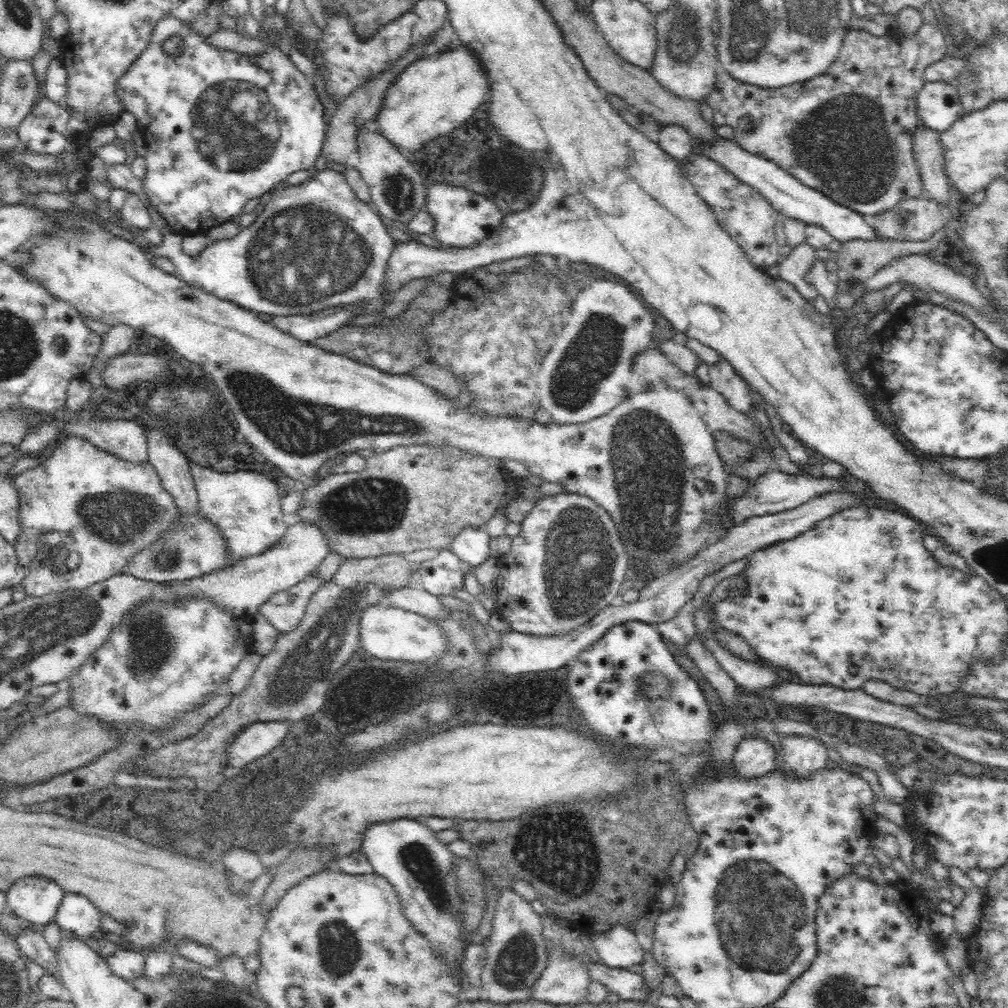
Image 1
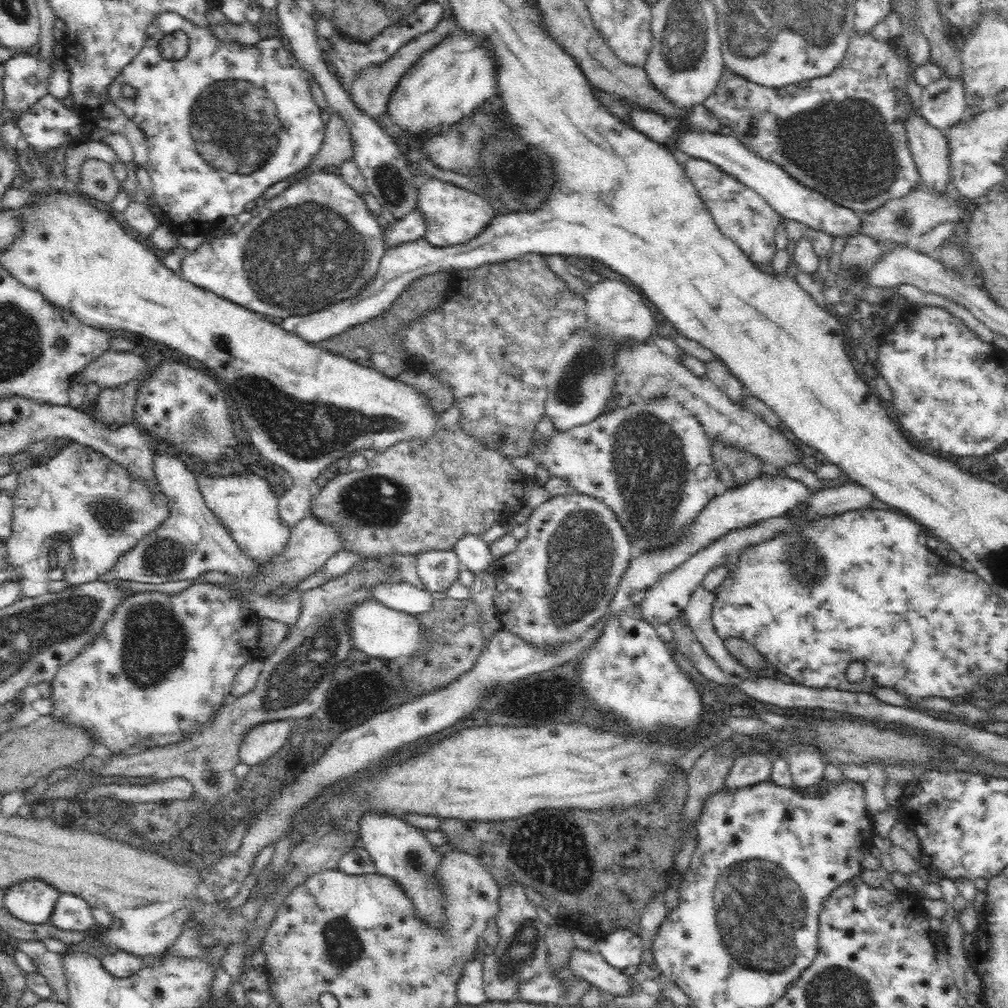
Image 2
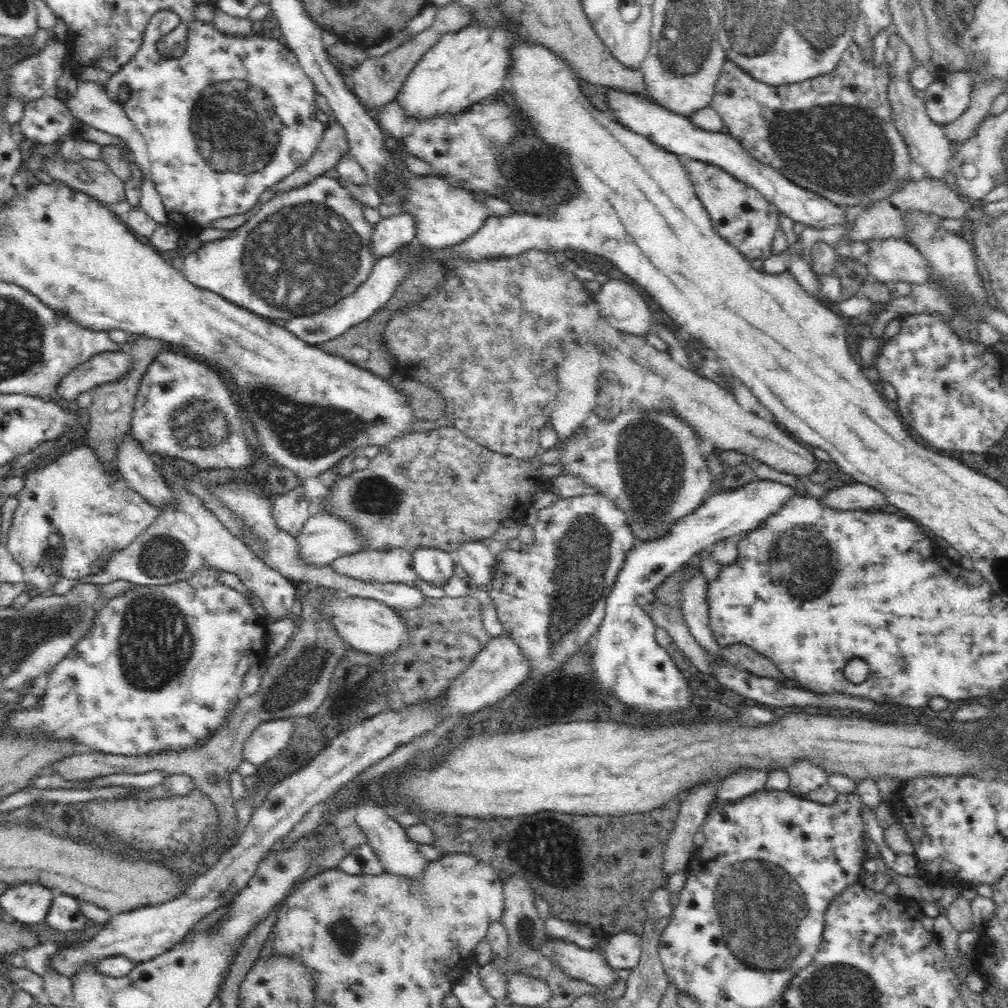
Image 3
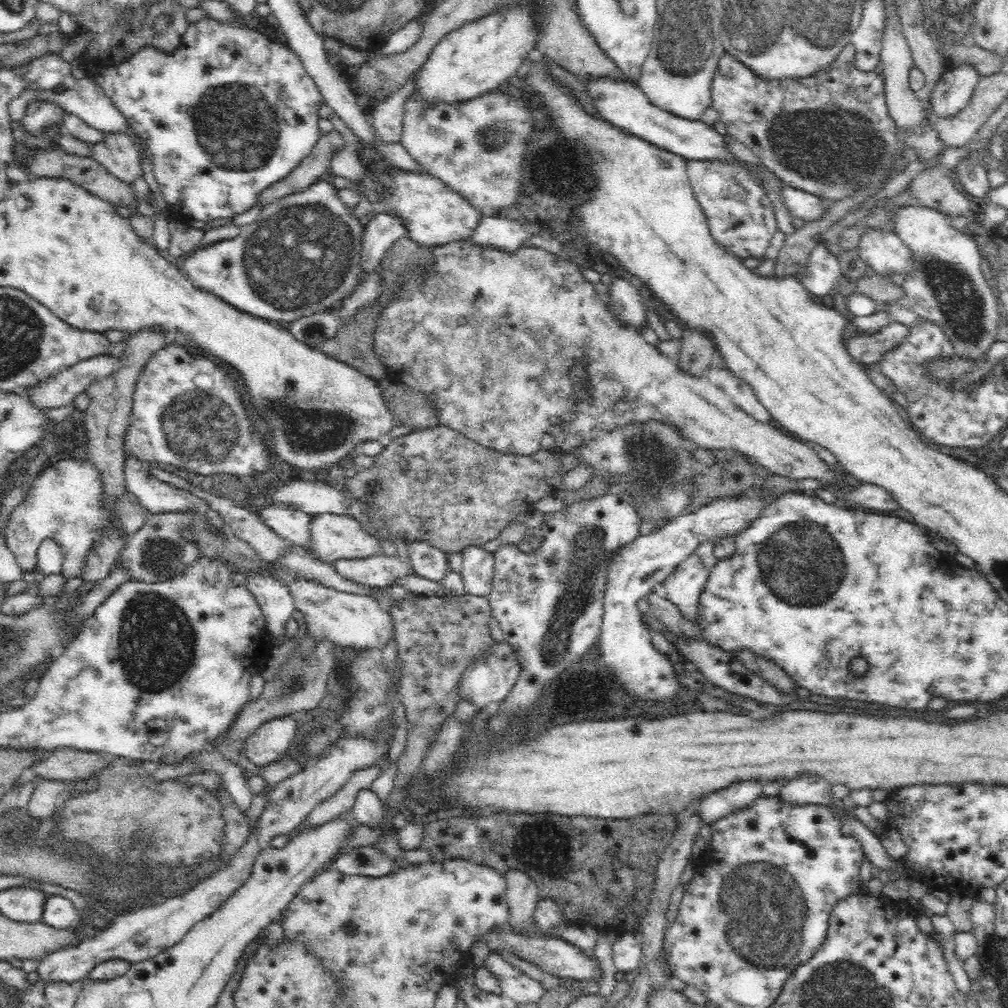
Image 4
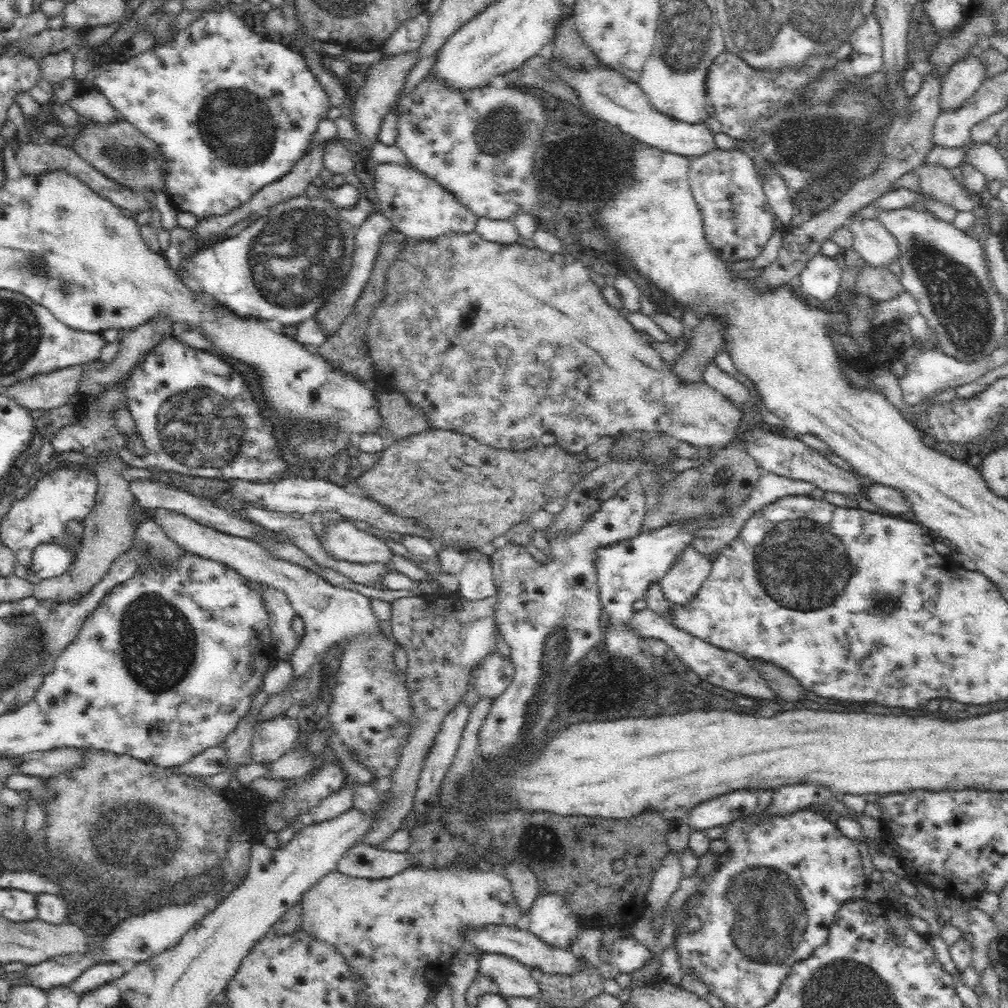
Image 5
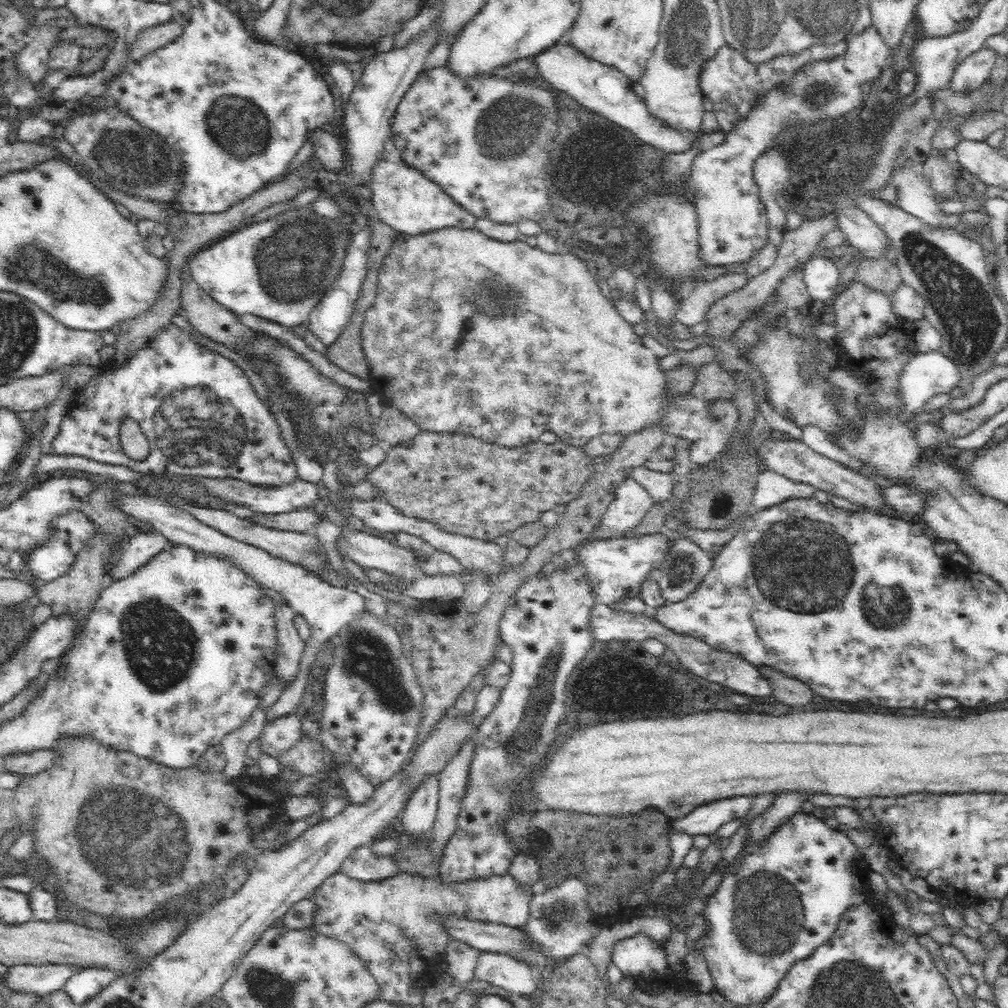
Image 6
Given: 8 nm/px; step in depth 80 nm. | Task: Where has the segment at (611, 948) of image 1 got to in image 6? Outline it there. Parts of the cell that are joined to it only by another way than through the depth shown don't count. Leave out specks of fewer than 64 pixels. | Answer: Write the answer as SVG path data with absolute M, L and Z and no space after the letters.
M637 934L636 936L619 940L615 944L611 962L618 967L624 977L632 976L635 979L638 990L645 991L652 997L666 994L666 992L674 992L676 994L680 990L688 990L688 986L692 987L690 991L694 991L694 985L688 980L687 966L683 964L680 972L672 970L672 966L670 966L670 962L666 958L668 956L666 955L663 941L653 939L645 934Z

